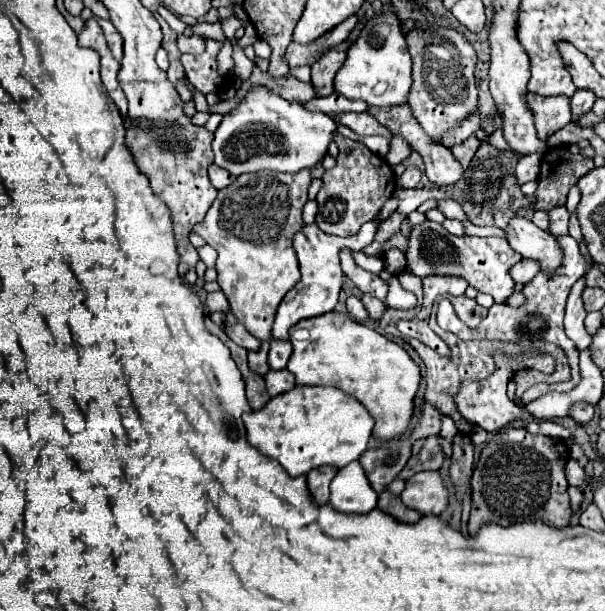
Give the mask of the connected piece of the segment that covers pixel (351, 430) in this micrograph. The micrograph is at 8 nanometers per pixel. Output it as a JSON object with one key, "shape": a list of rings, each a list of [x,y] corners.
{"shape":[[[296,386],[288,394],[280,394],[272,398],[264,410],[244,414],[242,420],[246,424],[248,442],[254,448],[258,448],[262,454],[278,460],[290,476],[308,474],[312,468],[324,466],[324,464],[330,464],[336,468],[348,466],[350,462],[358,460],[366,452],[368,440],[374,428],[374,418],[370,416],[370,412],[356,398],[350,398],[348,394],[332,386],[302,386],[302,388]]]}

